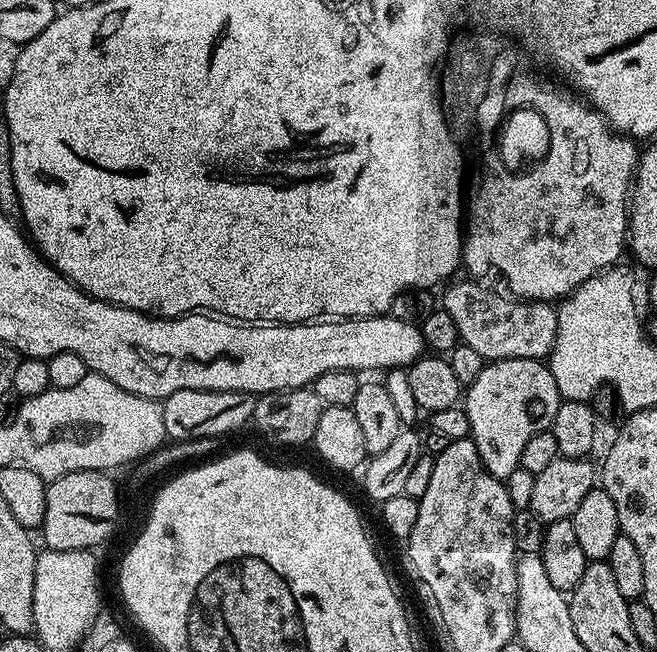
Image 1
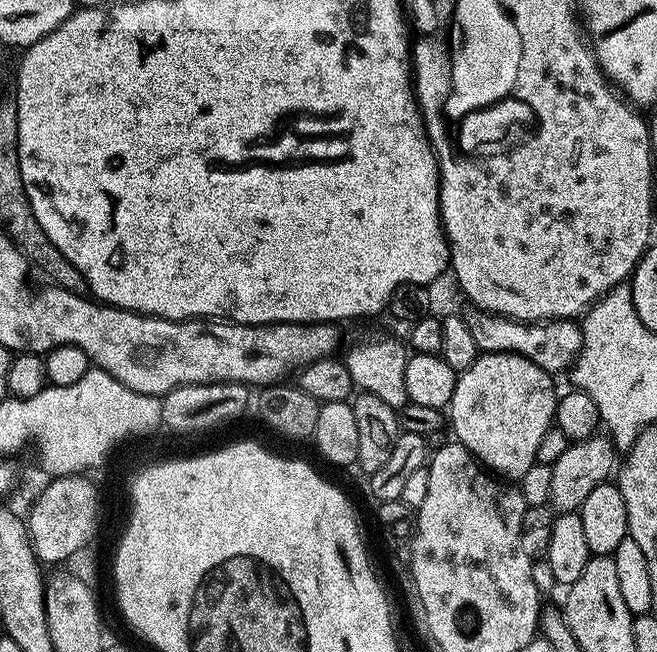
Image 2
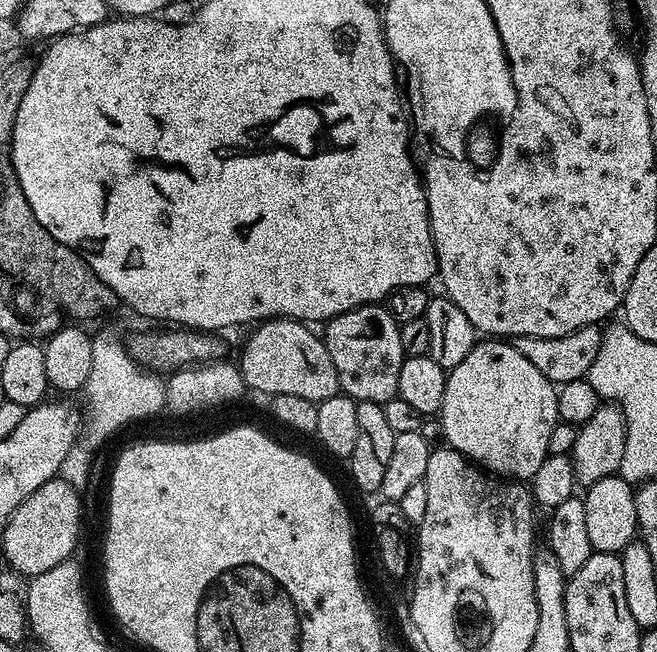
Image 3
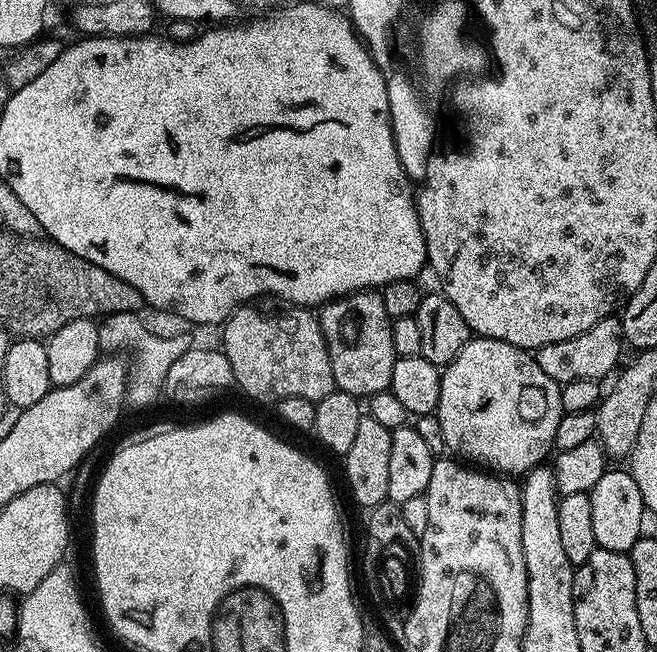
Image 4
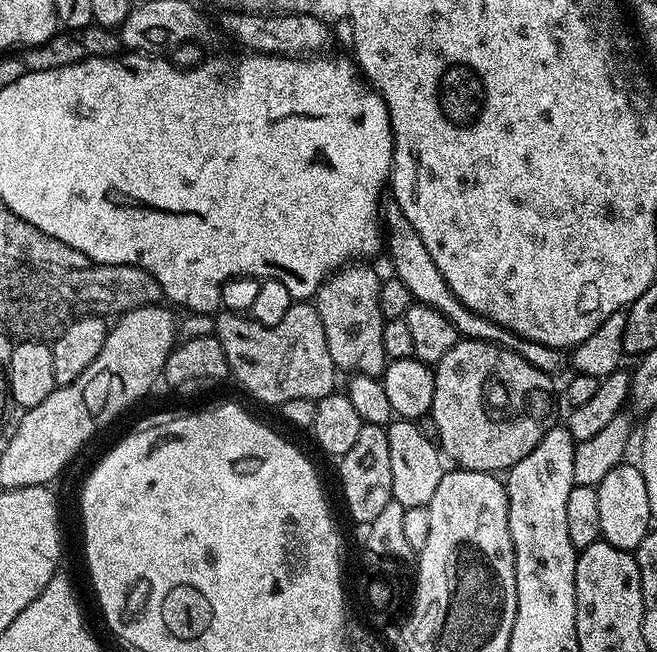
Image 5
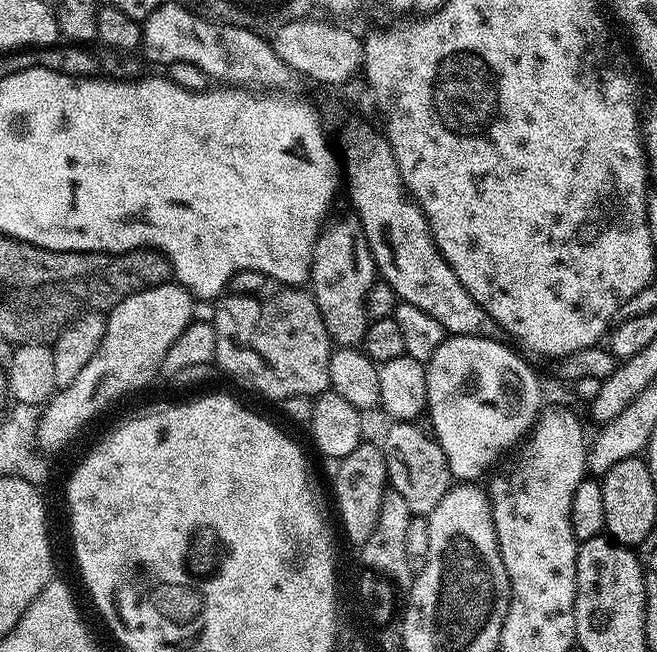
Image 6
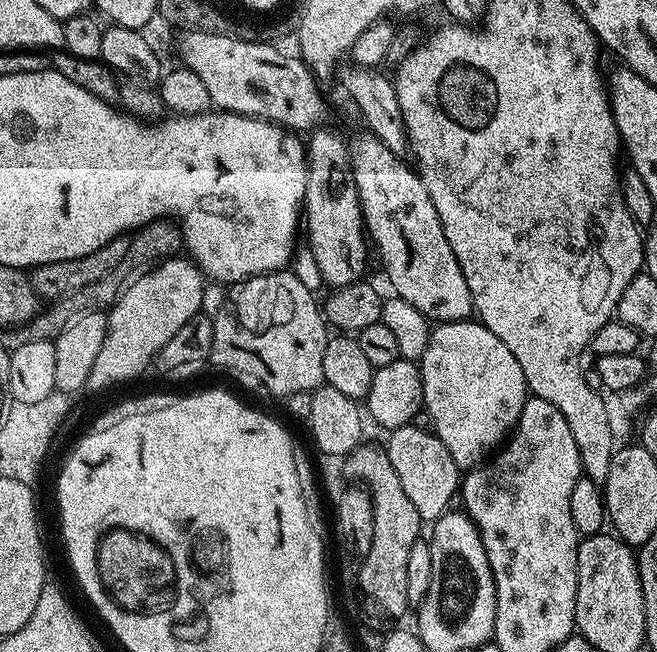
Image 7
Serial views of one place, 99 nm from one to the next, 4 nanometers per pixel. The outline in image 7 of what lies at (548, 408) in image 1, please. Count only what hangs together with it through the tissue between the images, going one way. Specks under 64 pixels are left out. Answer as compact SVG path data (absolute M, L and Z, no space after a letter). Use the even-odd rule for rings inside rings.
M472 318L437 323L430 334L426 354L422 354L418 363L424 391L423 411L426 416L428 412L432 419L431 427L436 436L442 446L450 450L450 458L454 458L459 468L467 470L477 467L493 449L505 443L506 437L520 420L522 406L530 395L526 378L522 374L522 366L518 366L514 354L510 354L510 350L506 350L506 346L498 342L494 334L490 334L485 324Z

